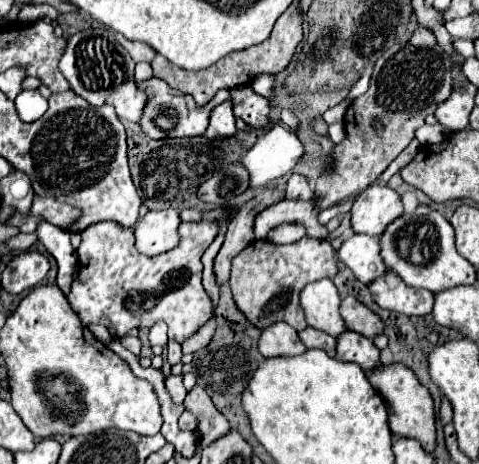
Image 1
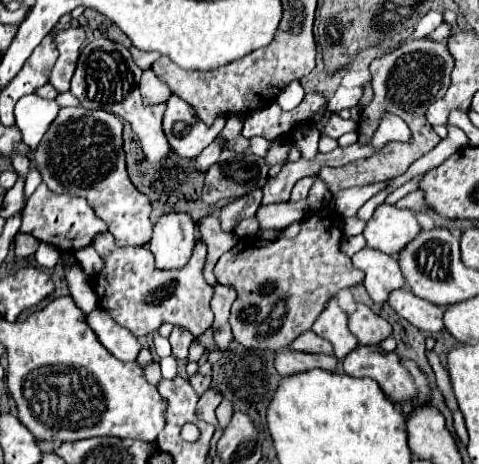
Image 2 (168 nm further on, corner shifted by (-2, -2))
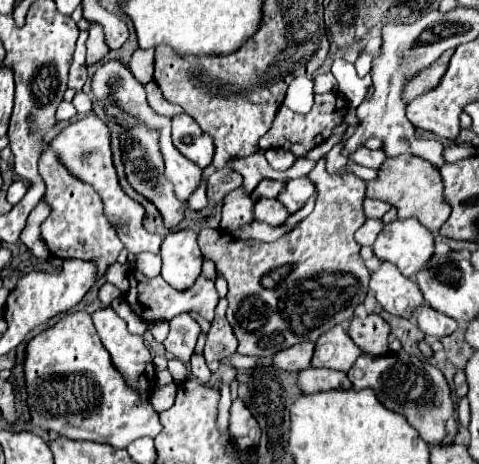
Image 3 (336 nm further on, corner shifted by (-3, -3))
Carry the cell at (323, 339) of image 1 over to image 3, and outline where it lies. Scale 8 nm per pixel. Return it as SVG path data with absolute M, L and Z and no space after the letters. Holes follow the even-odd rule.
M302 342L298 346L292 346L288 350L278 352L272 360L276 362L276 368L298 374L310 366L312 352L314 352L314 342Z

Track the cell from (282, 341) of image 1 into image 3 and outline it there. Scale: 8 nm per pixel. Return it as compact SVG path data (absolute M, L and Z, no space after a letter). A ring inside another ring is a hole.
M308 368L298 374L298 386L302 386L304 394L328 392L328 390L350 390L352 382L346 372L326 370L326 368Z

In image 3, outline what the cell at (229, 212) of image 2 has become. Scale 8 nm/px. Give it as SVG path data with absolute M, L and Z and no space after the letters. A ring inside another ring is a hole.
M262 180L254 188L252 198L276 198L280 190L282 190L282 182L278 182L278 180Z

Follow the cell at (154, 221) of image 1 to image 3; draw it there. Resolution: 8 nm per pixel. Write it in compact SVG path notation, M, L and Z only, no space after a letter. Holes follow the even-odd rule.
M192 230L170 232L162 242L162 278L176 290L190 288L202 272L202 252Z

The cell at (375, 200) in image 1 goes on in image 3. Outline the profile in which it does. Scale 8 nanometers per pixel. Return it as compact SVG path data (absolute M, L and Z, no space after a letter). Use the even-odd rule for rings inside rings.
M414 218L386 224L374 244L374 254L380 260L392 262L398 270L412 278L426 268L434 256L434 236Z

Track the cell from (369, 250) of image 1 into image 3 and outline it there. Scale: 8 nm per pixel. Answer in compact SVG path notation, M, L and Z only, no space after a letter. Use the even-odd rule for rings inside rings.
M382 262L380 268L372 274L370 288L374 290L382 308L394 316L412 318L414 310L424 306L424 296L418 284L388 262Z

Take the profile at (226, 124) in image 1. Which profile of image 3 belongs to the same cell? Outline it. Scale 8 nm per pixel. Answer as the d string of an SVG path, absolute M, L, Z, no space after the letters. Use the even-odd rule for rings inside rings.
M202 180L202 186L190 196L188 204L190 204L190 210L202 210L202 208L208 206L208 198L206 198L206 180Z

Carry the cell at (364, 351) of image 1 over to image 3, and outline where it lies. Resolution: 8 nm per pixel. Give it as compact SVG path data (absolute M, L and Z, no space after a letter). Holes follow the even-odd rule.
M400 352L374 358L362 354L358 362L350 368L348 378L354 384L354 390L370 388L374 392L380 392L376 394L378 402L384 404L388 410L402 414L410 422L410 426L414 426L420 432L422 440L430 446L446 446L454 442L460 428L456 402L452 400L450 386L444 374L422 356Z

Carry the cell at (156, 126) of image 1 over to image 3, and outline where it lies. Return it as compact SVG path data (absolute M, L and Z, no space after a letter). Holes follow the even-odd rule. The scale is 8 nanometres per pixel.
M180 114L172 120L172 142L182 156L192 160L200 168L210 166L214 156L214 142L188 114Z

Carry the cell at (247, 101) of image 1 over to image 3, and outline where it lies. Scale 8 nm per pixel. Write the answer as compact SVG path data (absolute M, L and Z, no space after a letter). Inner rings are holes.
M328 92L328 94L320 94L314 98L314 106L308 114L296 114L286 106L280 106L270 130L260 138L260 148L268 150L268 148L284 148L288 152L292 152L296 158L306 158L306 154L316 148L318 144L322 144L324 140L328 140L332 136L332 130L336 126L340 126L344 122L348 104L344 100L344 96L340 92Z

